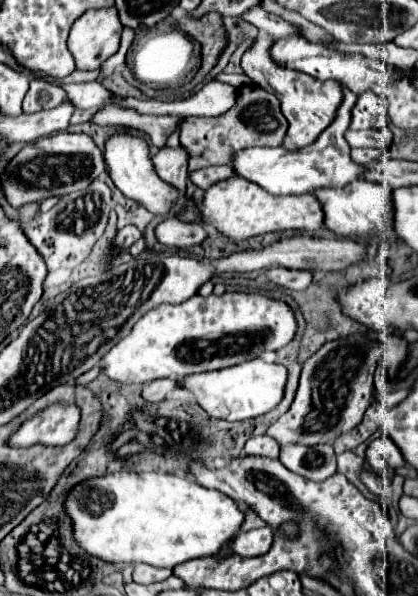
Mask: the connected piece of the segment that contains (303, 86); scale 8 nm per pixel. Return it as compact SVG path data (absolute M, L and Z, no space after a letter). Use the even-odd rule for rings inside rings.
M255 38L241 58L241 68L257 86L271 90L281 100L281 112L289 122L283 148L305 148L315 142L315 138L333 122L343 96L341 86L337 82L319 82L309 74L299 74L299 70L285 70L285 66L271 62L271 54L267 54L267 50L271 50L271 42L275 40Z

